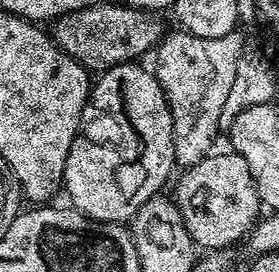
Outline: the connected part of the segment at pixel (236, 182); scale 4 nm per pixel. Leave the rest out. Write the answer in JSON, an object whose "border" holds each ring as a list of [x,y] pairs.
{"border":[[[208,153],[201,161],[186,168],[182,172],[179,184],[173,190],[175,204],[179,206],[179,212],[183,218],[185,229],[189,237],[195,242],[196,248],[203,249],[231,249],[239,238],[246,236],[255,226],[261,215],[259,194],[255,191],[253,179],[249,173],[249,165],[245,165],[245,159],[234,153],[227,155],[215,155]]]}

